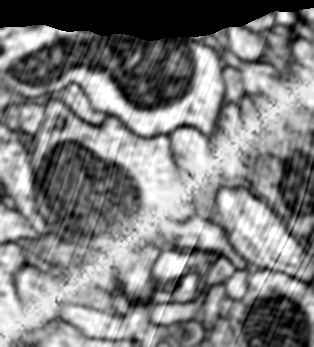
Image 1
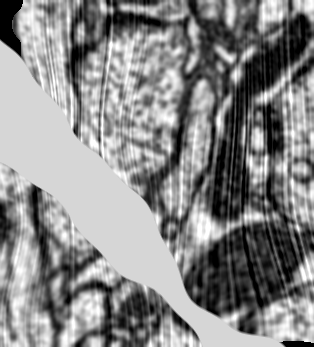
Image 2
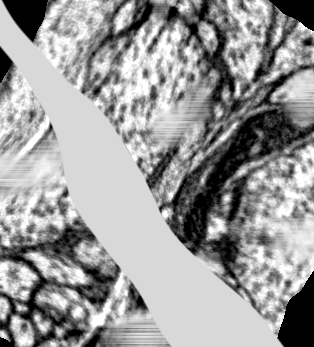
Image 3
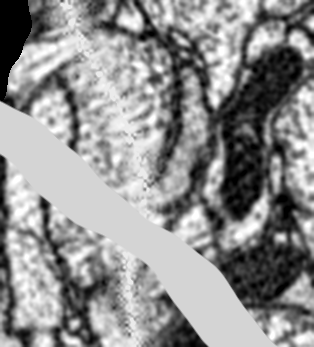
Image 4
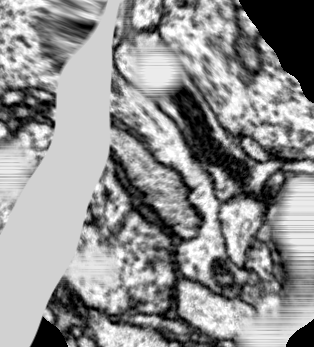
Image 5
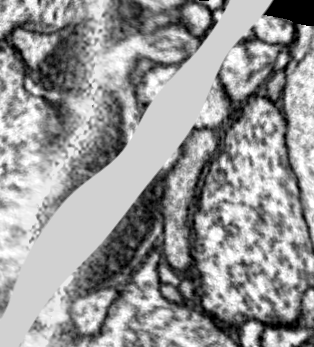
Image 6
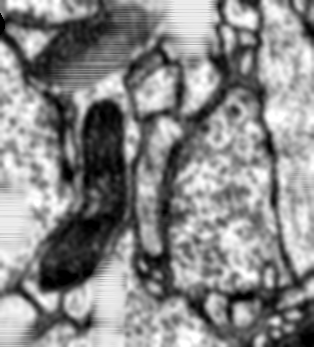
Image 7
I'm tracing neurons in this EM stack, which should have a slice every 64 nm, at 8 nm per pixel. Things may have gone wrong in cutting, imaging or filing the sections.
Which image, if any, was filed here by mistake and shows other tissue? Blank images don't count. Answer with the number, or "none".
1

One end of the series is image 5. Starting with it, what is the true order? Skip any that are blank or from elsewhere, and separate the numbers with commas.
5, 4, 7, 6, 3, 2

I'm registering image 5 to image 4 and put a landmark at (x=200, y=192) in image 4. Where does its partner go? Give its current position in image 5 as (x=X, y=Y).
(x=218, y=206)

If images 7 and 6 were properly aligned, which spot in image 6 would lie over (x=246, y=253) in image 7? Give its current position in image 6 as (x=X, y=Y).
(x=285, y=282)

